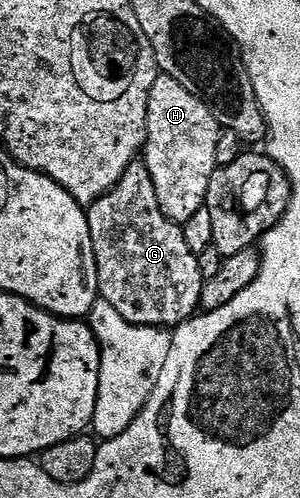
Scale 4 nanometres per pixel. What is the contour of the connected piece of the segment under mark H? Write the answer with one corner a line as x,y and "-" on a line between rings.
157,73
154,88
150,88
150,104
148,105
148,138
144,141
142,160
154,180
154,192
158,192
158,204
162,212
171,222
182,224
194,216
194,212
205,209
208,200
210,180
216,171
218,156
218,136
221,127
214,120
214,112
194,92
186,92
178,80

